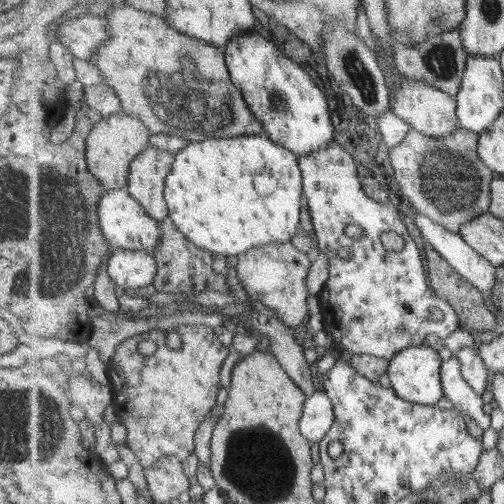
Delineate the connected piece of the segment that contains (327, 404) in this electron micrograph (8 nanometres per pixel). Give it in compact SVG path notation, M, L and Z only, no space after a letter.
M317 390L305 401L305 408L300 420L303 435L311 442L320 444L335 423L335 410L332 398L324 390Z

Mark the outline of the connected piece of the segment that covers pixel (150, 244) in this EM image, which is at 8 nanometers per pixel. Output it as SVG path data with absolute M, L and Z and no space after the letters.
M105 189L99 201L99 226L106 240L116 249L137 249L149 251L155 256L155 247L161 243L159 221L143 208L143 205L125 189Z

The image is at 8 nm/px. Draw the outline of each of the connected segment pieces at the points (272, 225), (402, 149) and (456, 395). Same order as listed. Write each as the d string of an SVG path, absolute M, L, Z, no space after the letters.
M266 134L243 135L235 138L207 139L188 142L188 145L175 154L175 162L171 174L166 178L164 197L168 201L169 217L175 221L181 232L199 248L222 254L225 257L239 257L253 247L265 246L271 243L292 241L299 231L301 222L301 200L304 199L304 177L300 168L300 157L293 151L271 140Z
M462 127L451 135L440 138L412 130L403 143L397 144L397 147L391 150L392 167L402 187L402 193L413 206L417 206L425 215L454 233L460 232L461 227L478 216L490 212L493 170L481 159L481 153L478 151L480 140L481 135L477 132L471 132Z
M452 355L442 363L442 382L444 382L445 398L454 404L453 408L459 411L465 410L483 431L491 427L489 407L464 380L461 360L456 355Z

